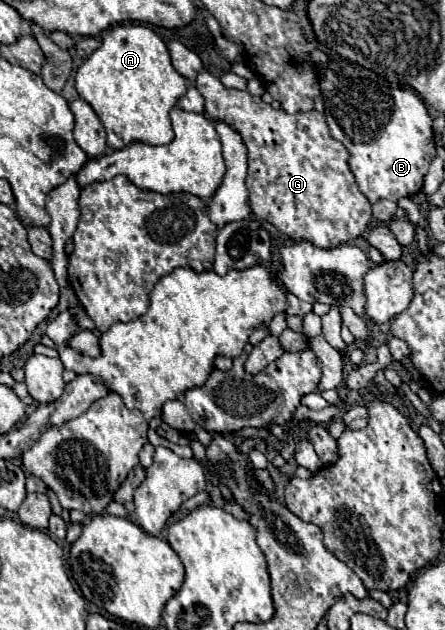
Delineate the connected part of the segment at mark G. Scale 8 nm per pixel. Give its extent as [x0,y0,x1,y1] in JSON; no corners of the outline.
[197,71,371,249]

